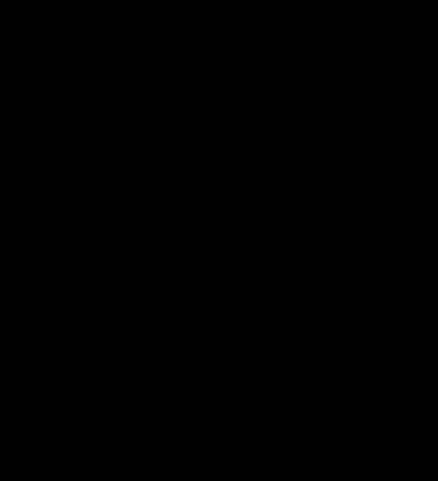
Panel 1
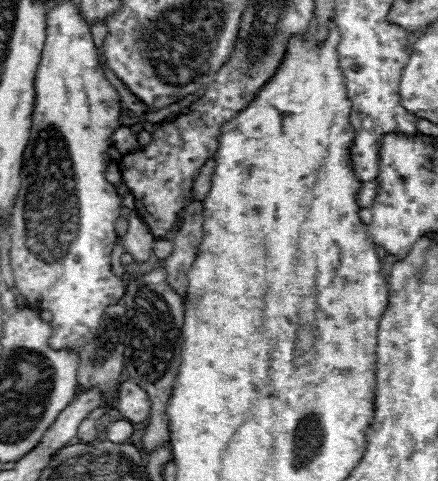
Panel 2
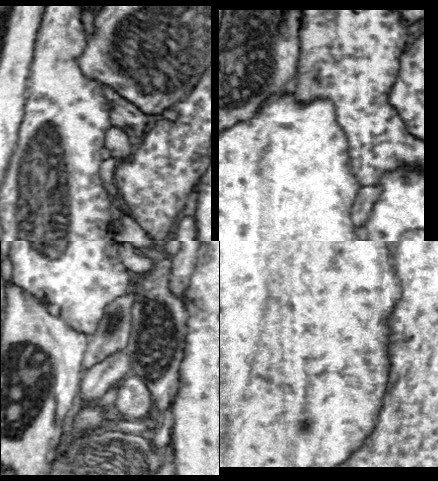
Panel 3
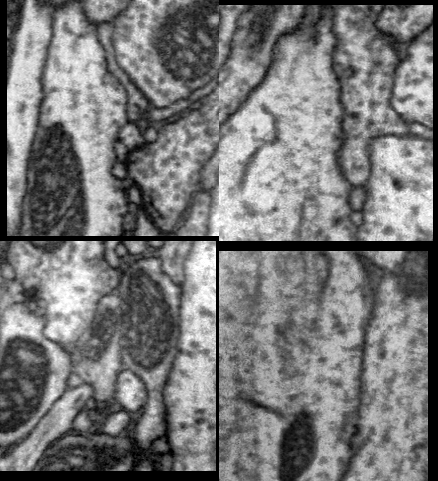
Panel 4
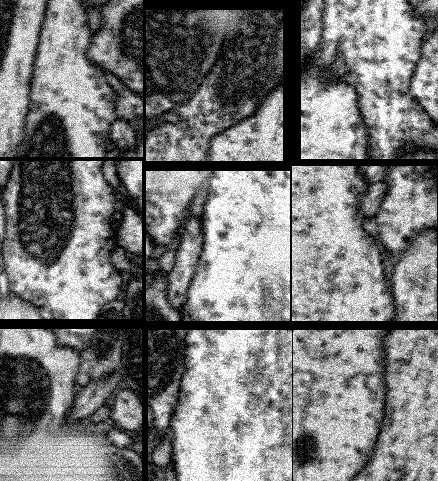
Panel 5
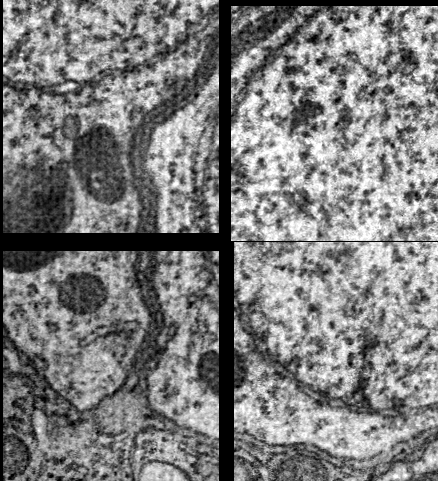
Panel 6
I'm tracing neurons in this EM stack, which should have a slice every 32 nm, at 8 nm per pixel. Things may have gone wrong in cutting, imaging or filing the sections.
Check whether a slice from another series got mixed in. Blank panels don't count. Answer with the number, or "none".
6

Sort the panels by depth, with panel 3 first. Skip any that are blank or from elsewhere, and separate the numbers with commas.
3, 5, 2, 4

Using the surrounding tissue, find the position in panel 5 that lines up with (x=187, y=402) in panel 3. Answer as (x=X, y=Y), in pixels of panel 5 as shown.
(x=188, y=416)

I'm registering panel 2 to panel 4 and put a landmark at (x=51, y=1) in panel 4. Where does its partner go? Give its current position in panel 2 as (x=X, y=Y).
(x=44, y=6)

